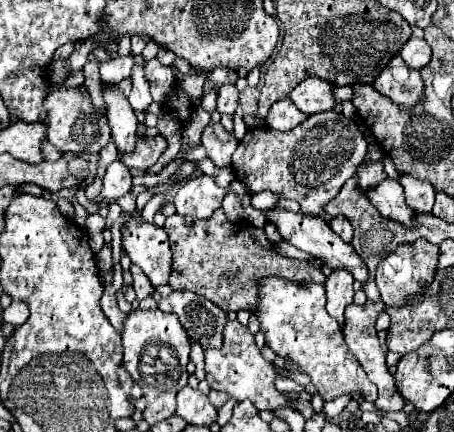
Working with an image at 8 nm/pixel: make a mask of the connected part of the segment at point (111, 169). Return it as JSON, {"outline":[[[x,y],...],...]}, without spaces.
{"outline":[[[115,160],[113,164],[107,166],[103,180],[103,188],[101,194],[97,196],[97,200],[111,200],[111,198],[119,198],[123,194],[127,194],[131,190],[131,174],[129,168],[123,166],[123,162]]]}

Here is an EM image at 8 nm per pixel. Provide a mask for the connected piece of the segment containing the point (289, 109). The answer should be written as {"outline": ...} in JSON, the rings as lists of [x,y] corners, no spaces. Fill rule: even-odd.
{"outline":[[[289,98],[285,100],[277,100],[267,116],[267,126],[275,128],[275,130],[291,130],[293,126],[301,124],[305,118],[309,118],[307,114],[301,114],[301,110],[297,110],[297,106],[293,106],[293,102]]]}

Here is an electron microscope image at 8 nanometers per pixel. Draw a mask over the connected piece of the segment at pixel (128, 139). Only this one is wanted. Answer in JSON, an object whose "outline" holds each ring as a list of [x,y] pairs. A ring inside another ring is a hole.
{"outline":[[[111,86],[111,90],[107,90],[103,98],[107,104],[109,126],[111,126],[111,134],[117,144],[119,154],[123,150],[133,150],[133,142],[137,142],[135,140],[137,116],[133,114],[133,108],[129,106],[127,98],[117,90],[117,86]]]}

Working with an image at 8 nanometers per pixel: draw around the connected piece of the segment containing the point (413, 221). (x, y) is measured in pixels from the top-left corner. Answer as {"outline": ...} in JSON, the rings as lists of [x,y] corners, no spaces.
{"outline":[[[385,180],[381,182],[381,186],[375,186],[373,190],[367,192],[367,198],[373,202],[373,206],[381,212],[381,216],[399,222],[407,228],[419,226],[417,222],[417,212],[411,210],[405,200],[403,200],[403,192],[401,192],[401,184],[397,180]]]}

